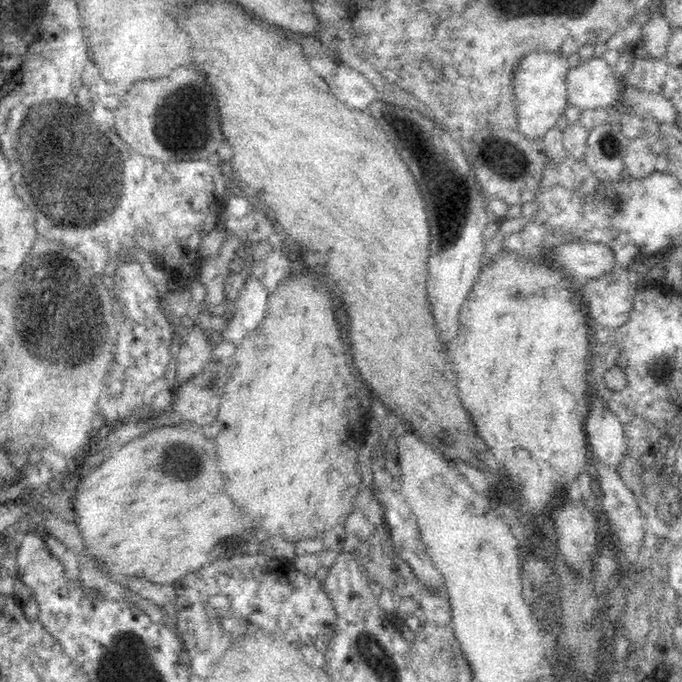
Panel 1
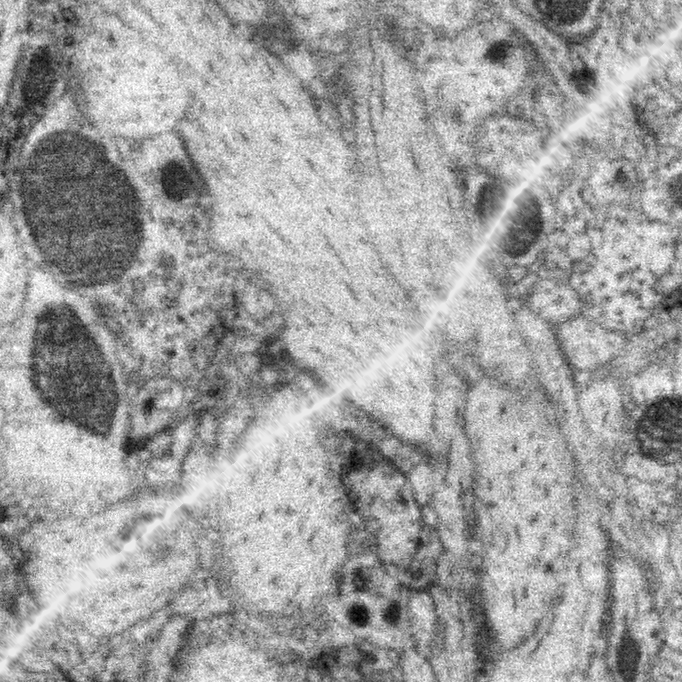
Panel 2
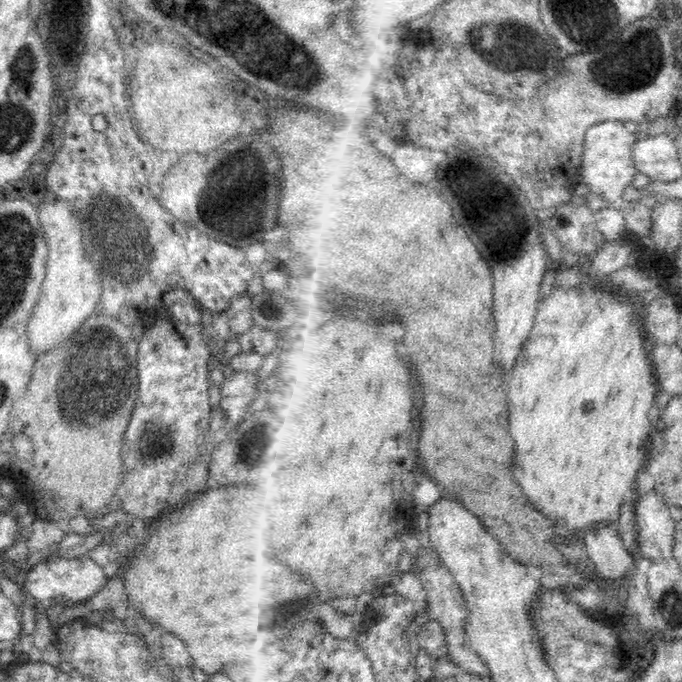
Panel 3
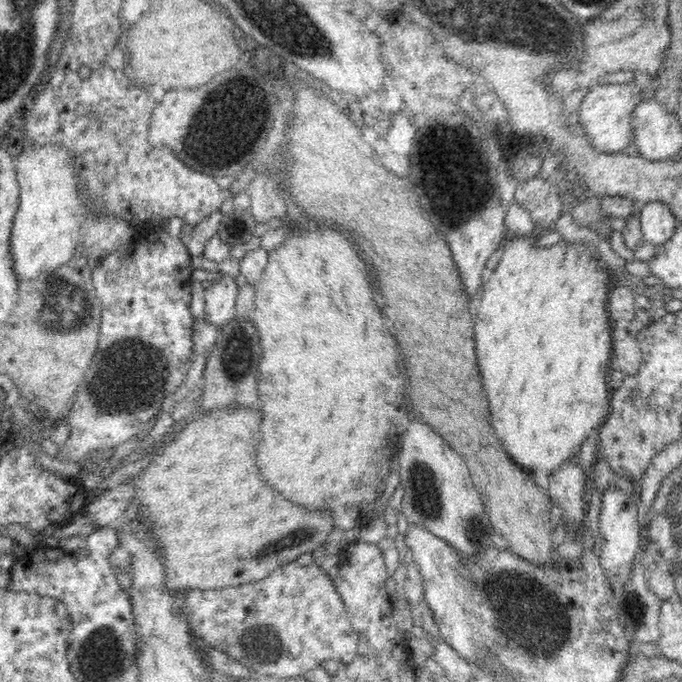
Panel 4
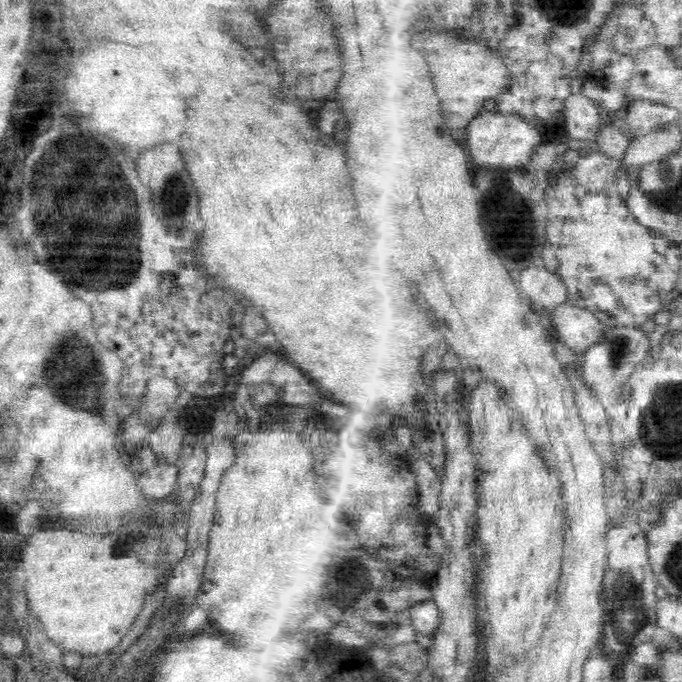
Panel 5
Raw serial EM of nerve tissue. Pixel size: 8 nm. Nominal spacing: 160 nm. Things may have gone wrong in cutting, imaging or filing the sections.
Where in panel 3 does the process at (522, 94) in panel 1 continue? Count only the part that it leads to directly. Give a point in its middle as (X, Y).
(607, 169)

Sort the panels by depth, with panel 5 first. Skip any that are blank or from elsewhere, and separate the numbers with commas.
5, 2, 1, 3, 4

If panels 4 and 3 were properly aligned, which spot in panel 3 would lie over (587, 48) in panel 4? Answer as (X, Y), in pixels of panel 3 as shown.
(597, 90)

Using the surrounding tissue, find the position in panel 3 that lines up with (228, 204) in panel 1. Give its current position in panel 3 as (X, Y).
(259, 288)

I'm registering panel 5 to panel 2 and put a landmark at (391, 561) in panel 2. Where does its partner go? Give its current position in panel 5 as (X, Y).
(393, 557)

